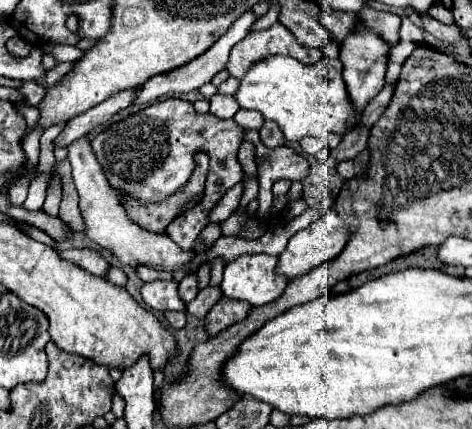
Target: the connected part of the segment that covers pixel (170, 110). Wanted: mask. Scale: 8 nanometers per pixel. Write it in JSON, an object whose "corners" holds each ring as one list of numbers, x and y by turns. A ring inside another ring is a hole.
{"corners":[[167,98,151,104,99,132,91,146,97,154,99,164,105,170,109,184,131,192,141,202,161,202,169,194,177,192,193,172,193,156,205,150,210,156,210,168,206,180,203,202,177,216,169,226,167,234,181,248,191,250,199,232,205,228,207,212,219,202,219,198,243,180,243,168,237,160,243,130,235,120,219,120,213,114,195,112,193,104,179,98]]}

